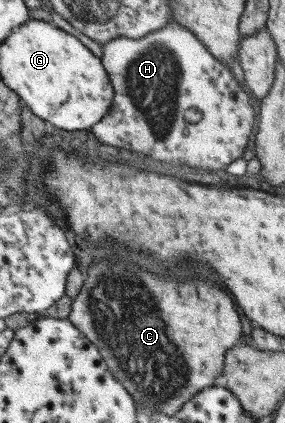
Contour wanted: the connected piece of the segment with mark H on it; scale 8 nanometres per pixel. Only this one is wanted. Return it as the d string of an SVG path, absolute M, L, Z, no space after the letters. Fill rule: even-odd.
M172 18L160 28L160 30L154 30L147 36L142 38L116 38L108 42L108 44L102 46L102 59L104 66L107 67L108 74L111 75L111 82L115 88L115 101L112 105L112 110L108 112L108 115L102 118L102 121L94 125L91 129L100 141L106 142L106 144L112 146L118 146L118 148L126 148L130 151L136 151L142 153L144 156L152 156L152 159L162 160L162 162L177 162L181 161L193 168L202 168L206 170L218 170L218 168L226 168L232 160L241 158L243 150L246 148L248 141L248 135L251 130L254 129L254 121L257 116L256 107L250 100L245 89L239 84L228 67L224 66L222 62L218 62L208 50L202 46L202 42L190 30L186 30L184 26L178 26Z

